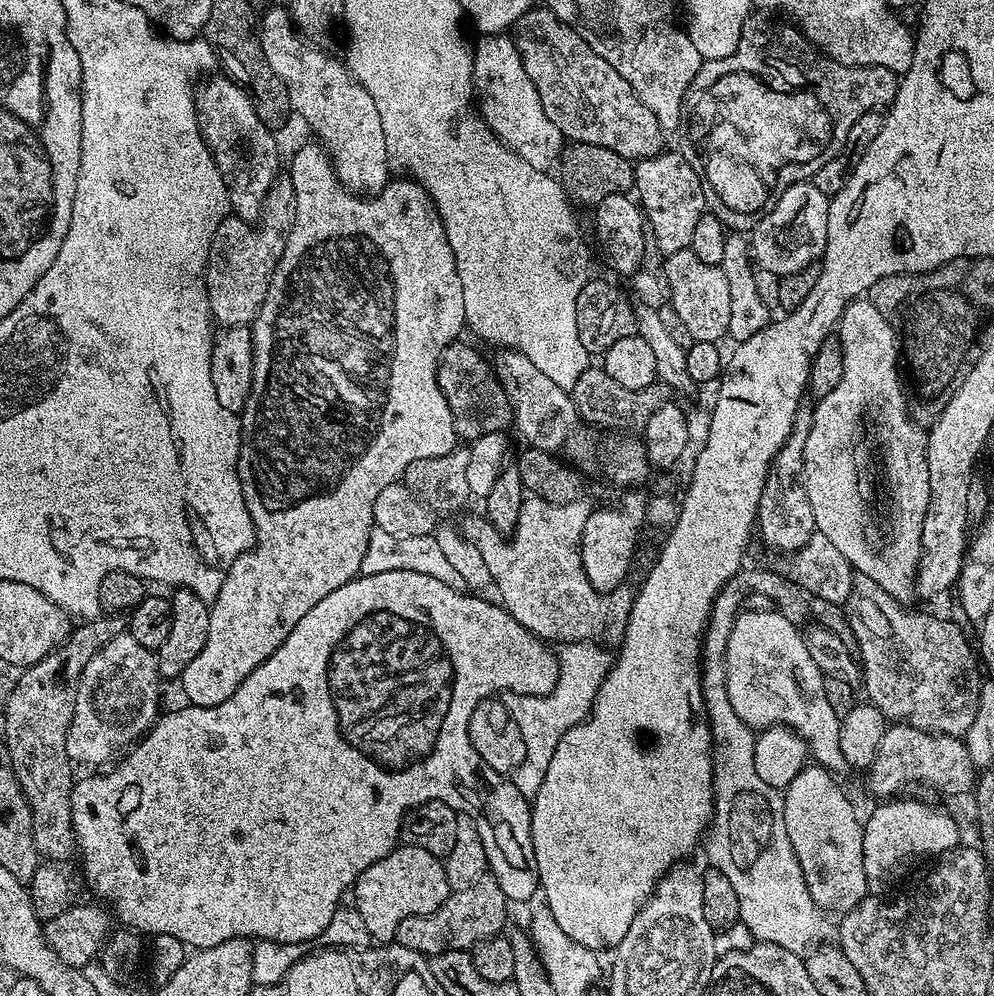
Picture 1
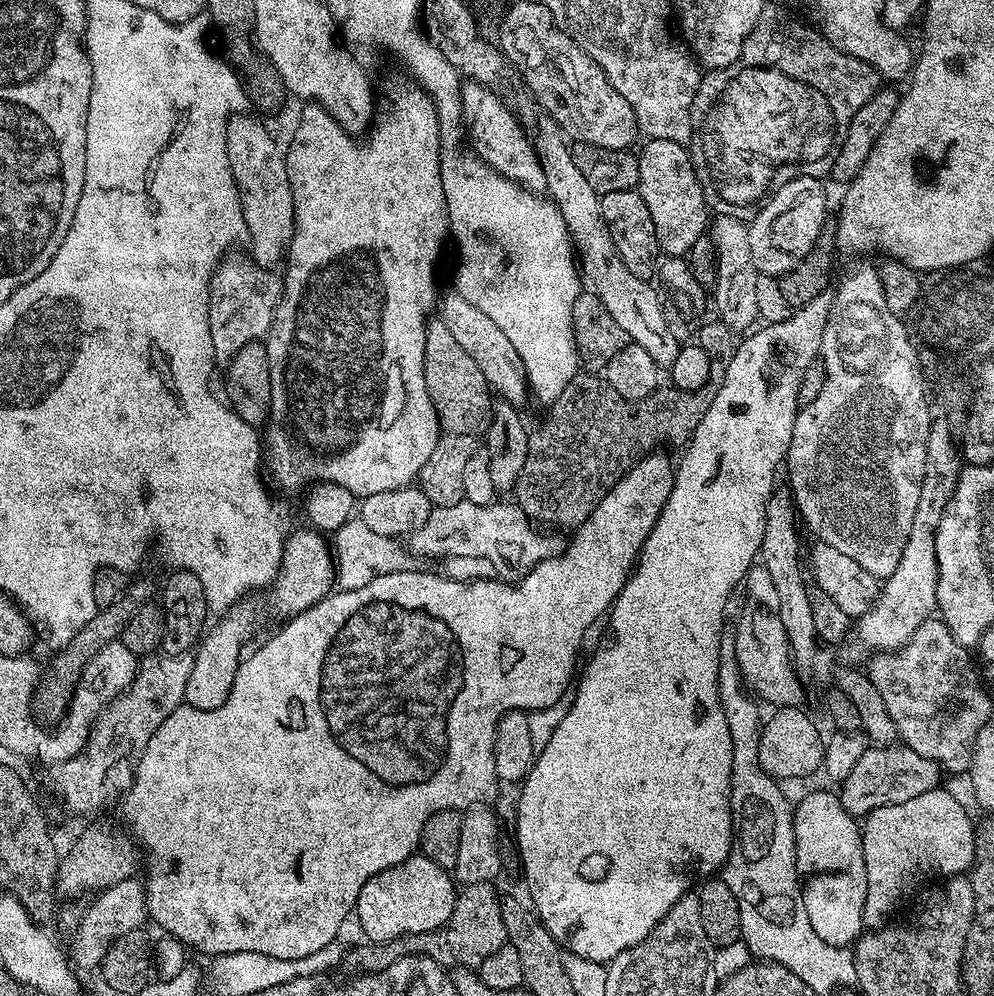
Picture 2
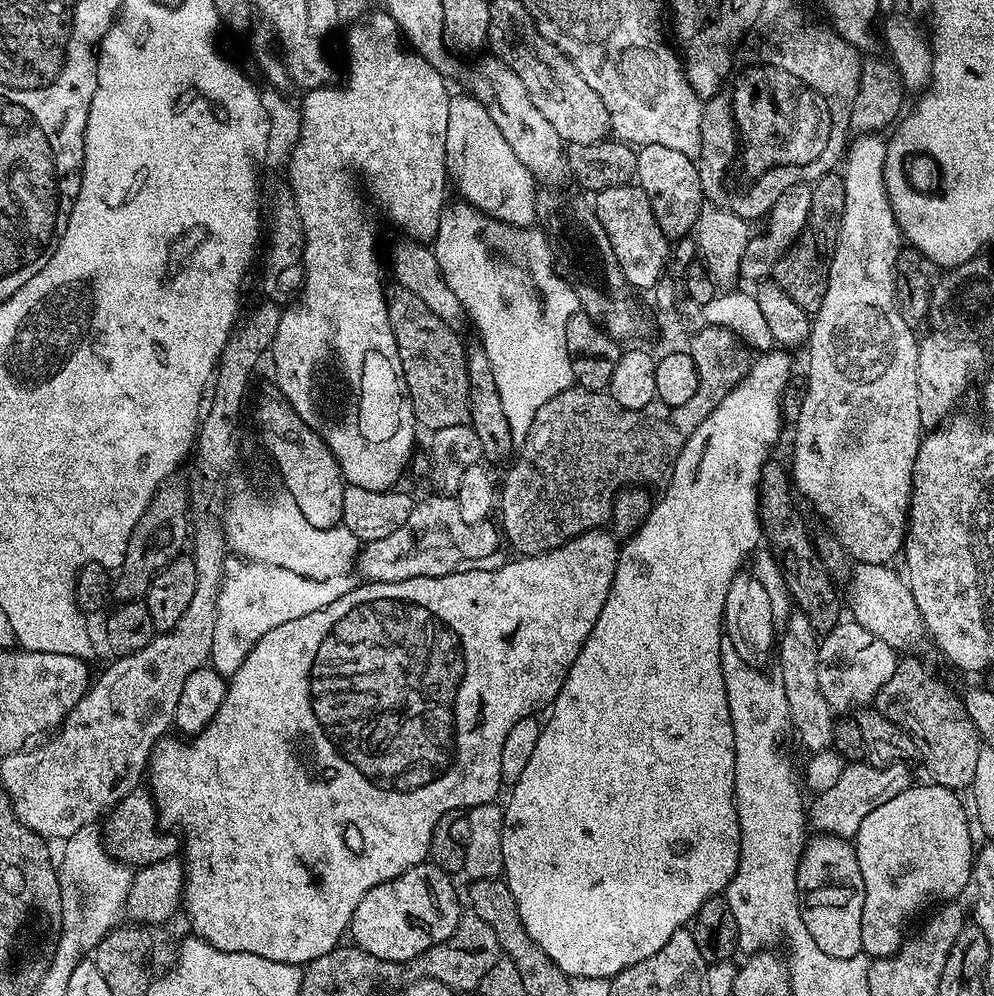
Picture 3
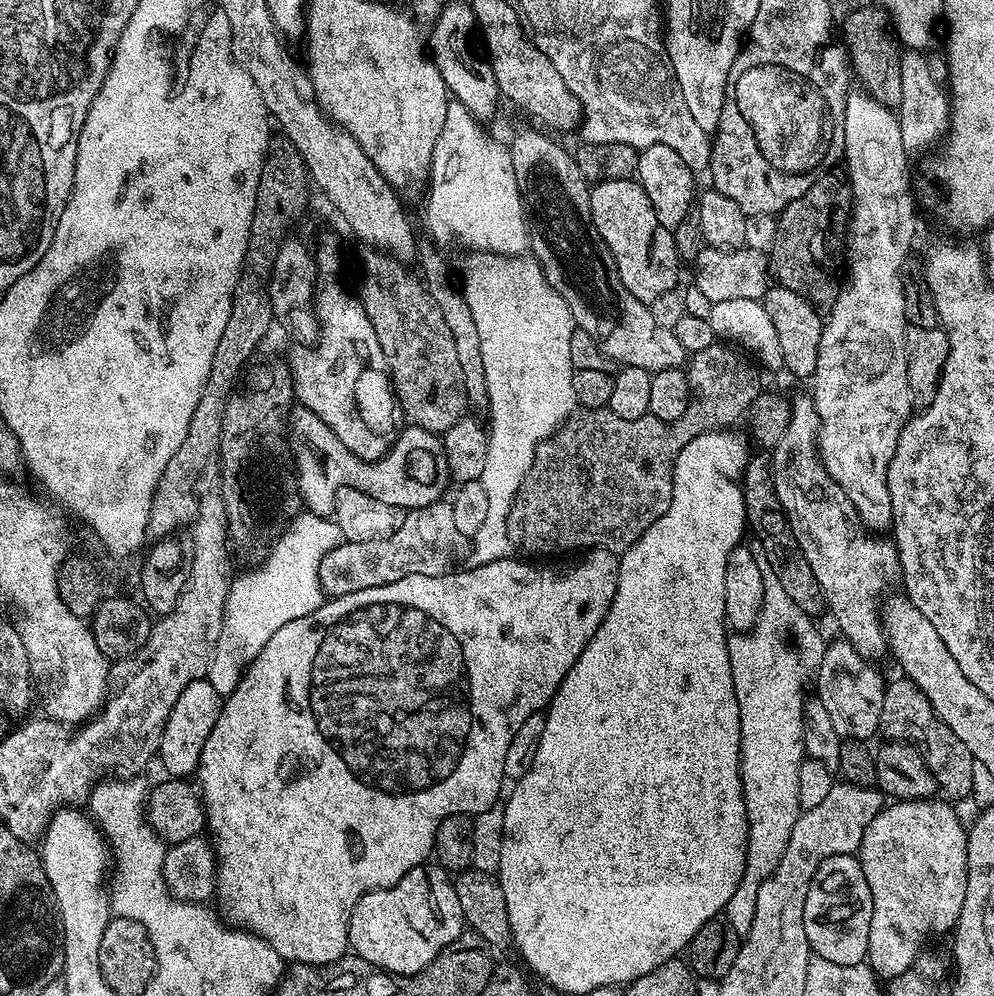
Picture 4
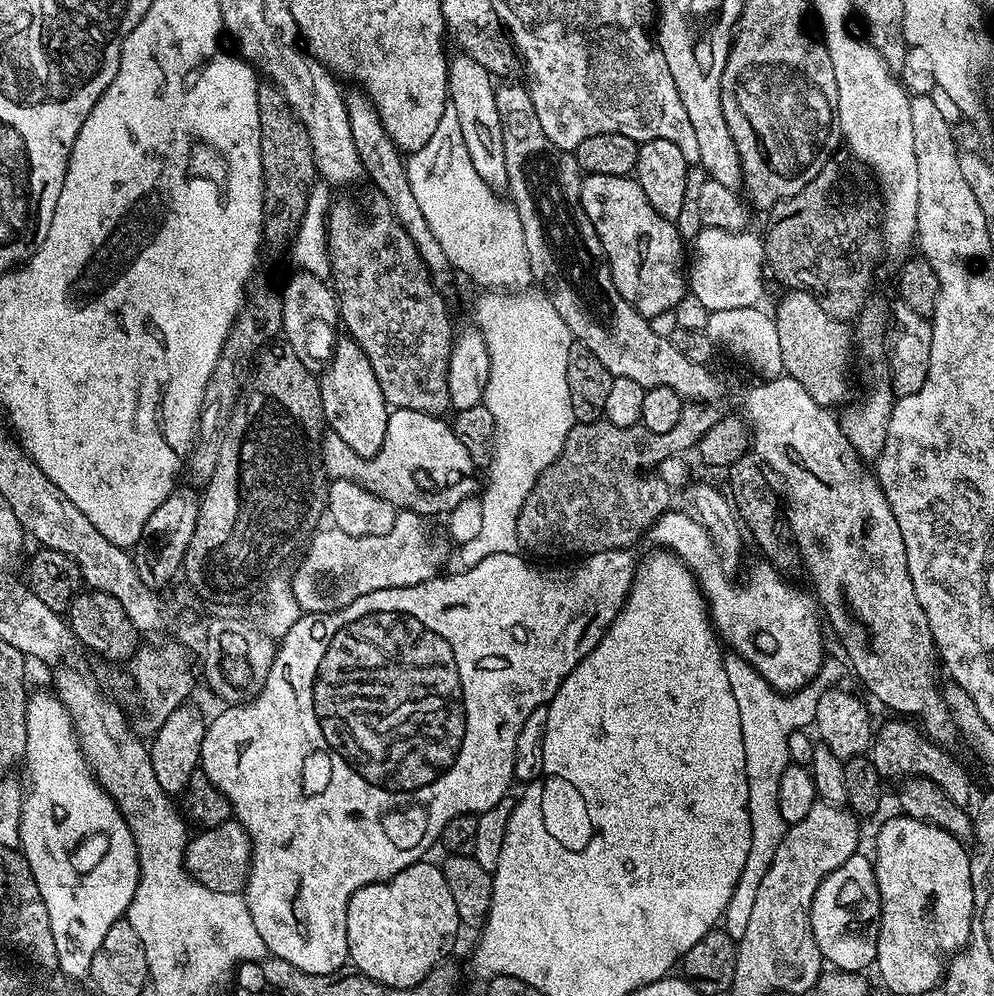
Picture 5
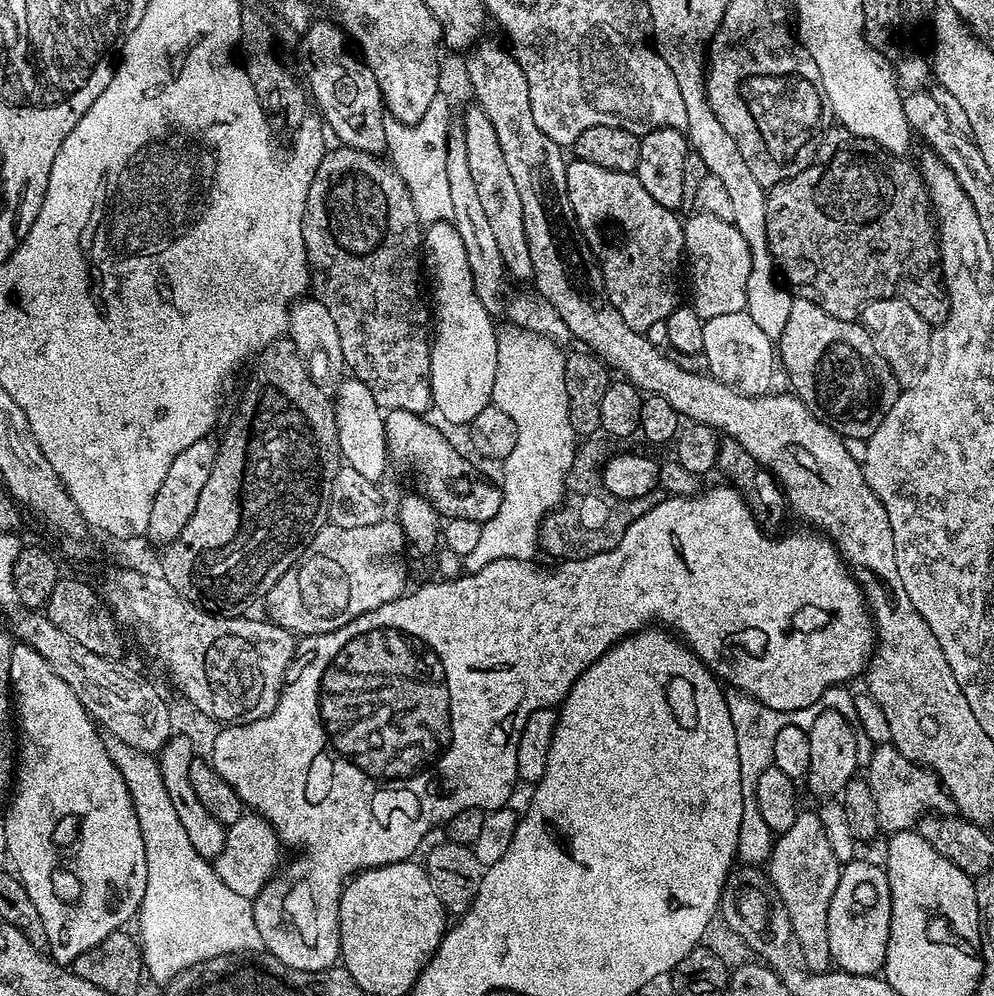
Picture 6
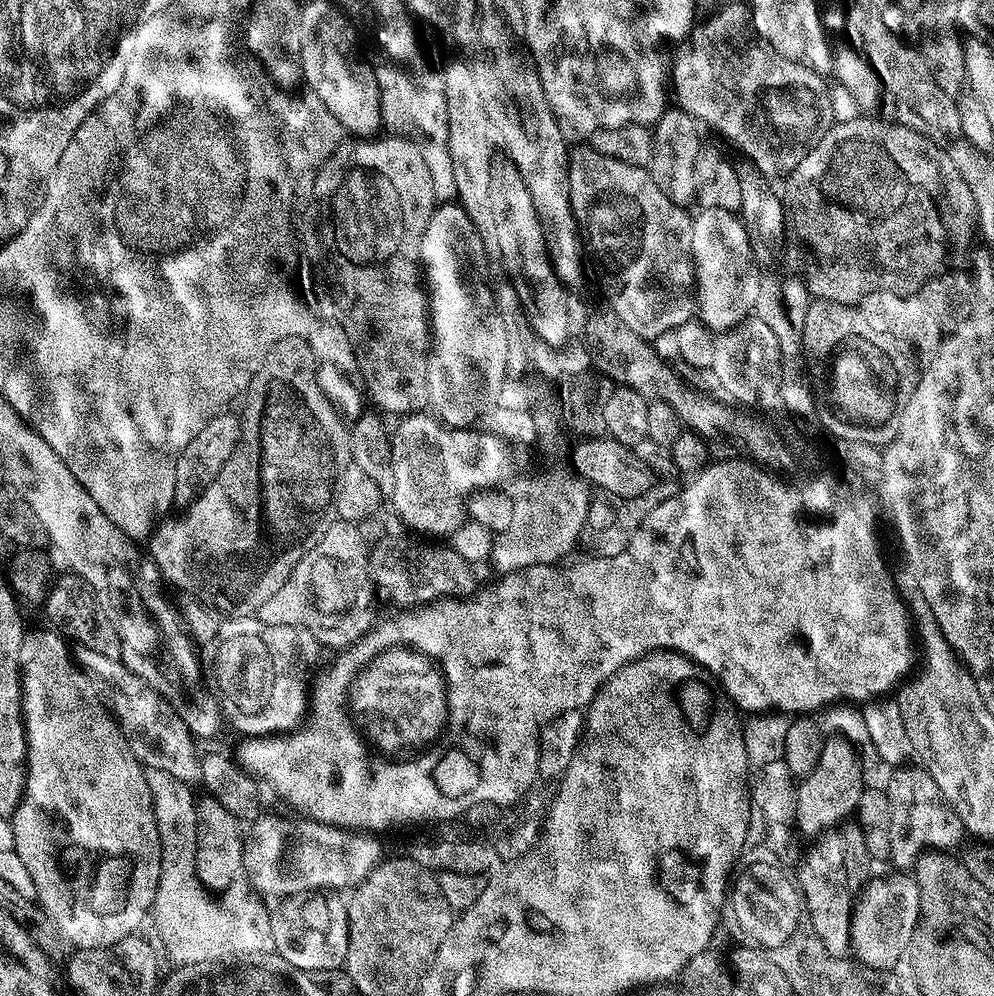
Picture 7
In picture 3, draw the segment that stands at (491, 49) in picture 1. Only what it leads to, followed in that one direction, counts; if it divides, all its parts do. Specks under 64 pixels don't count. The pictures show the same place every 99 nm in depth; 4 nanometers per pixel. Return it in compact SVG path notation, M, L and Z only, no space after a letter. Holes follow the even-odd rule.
M471 94L464 96L453 95L449 99L450 114L446 122L446 170L448 171L449 181L461 192L463 199L478 211L501 224L510 224L513 228L527 228L536 220L536 193L538 182L518 162L518 157L514 155L514 150L510 150L510 142L502 138L502 130L494 126L494 118L478 103Z

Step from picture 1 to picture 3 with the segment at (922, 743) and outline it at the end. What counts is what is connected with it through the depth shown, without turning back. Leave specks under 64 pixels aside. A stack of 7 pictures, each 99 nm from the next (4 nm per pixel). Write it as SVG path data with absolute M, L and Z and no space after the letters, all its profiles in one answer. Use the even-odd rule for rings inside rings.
M872 762L845 763L842 775L838 782L834 782L831 790L819 793L816 800L811 801L806 816L820 834L831 834L836 837L855 838L858 826L862 826L862 818L870 814L870 810L882 806L882 802L890 802L890 798L902 794L902 790L912 787L914 777L908 773L909 765L901 762L898 764L885 764L877 766Z

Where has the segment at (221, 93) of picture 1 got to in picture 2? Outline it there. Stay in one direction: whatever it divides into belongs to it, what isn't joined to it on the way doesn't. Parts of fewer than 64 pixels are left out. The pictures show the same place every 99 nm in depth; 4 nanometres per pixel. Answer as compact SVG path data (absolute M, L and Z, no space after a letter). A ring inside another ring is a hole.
M237 114L231 116L226 126L226 154L230 158L230 170L234 174L234 182L240 191L240 205L242 214L246 218L248 227L247 243L252 244L250 259L260 268L275 269L287 257L288 247L292 241L292 235L296 229L294 222L294 202L290 182L286 178L286 162L282 155L282 148L276 145L272 132L255 115Z

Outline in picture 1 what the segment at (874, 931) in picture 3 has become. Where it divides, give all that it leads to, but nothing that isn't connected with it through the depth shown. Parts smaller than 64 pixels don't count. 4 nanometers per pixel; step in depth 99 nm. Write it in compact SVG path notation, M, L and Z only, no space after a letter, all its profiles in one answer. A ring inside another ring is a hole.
M888 798L863 821L862 853L865 878L869 885L884 884L903 864L920 860L923 856L939 858L961 843L960 828L955 820L932 804L920 800Z

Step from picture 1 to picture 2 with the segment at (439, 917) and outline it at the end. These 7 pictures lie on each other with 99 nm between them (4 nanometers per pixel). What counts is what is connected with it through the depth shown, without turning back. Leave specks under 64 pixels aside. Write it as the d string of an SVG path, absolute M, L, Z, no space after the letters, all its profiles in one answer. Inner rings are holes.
M491 883L466 884L459 889L456 905L447 924L429 932L420 932L416 936L402 936L399 940L383 942L363 942L352 948L344 956L344 964L353 968L353 973L371 974L380 972L404 956L428 956L445 969L457 968L479 969L482 958L494 954L503 944L508 943L508 931L502 922L501 897L496 897Z

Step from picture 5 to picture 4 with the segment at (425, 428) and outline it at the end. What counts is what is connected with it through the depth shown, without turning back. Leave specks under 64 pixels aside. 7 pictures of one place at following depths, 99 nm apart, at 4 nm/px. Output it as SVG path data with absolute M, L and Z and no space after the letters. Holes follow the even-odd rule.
M303 406L293 407L286 439L303 507L315 516L331 517L334 498L338 498L338 490L346 486L354 486L354 490L362 490L362 494L370 494L370 498L378 498L378 502L405 510L441 503L445 499L444 491L450 485L442 439L425 428L408 426L405 429L397 435L392 449L382 459L360 460L353 452L346 450L338 434L334 434L334 430L330 430L318 414Z

